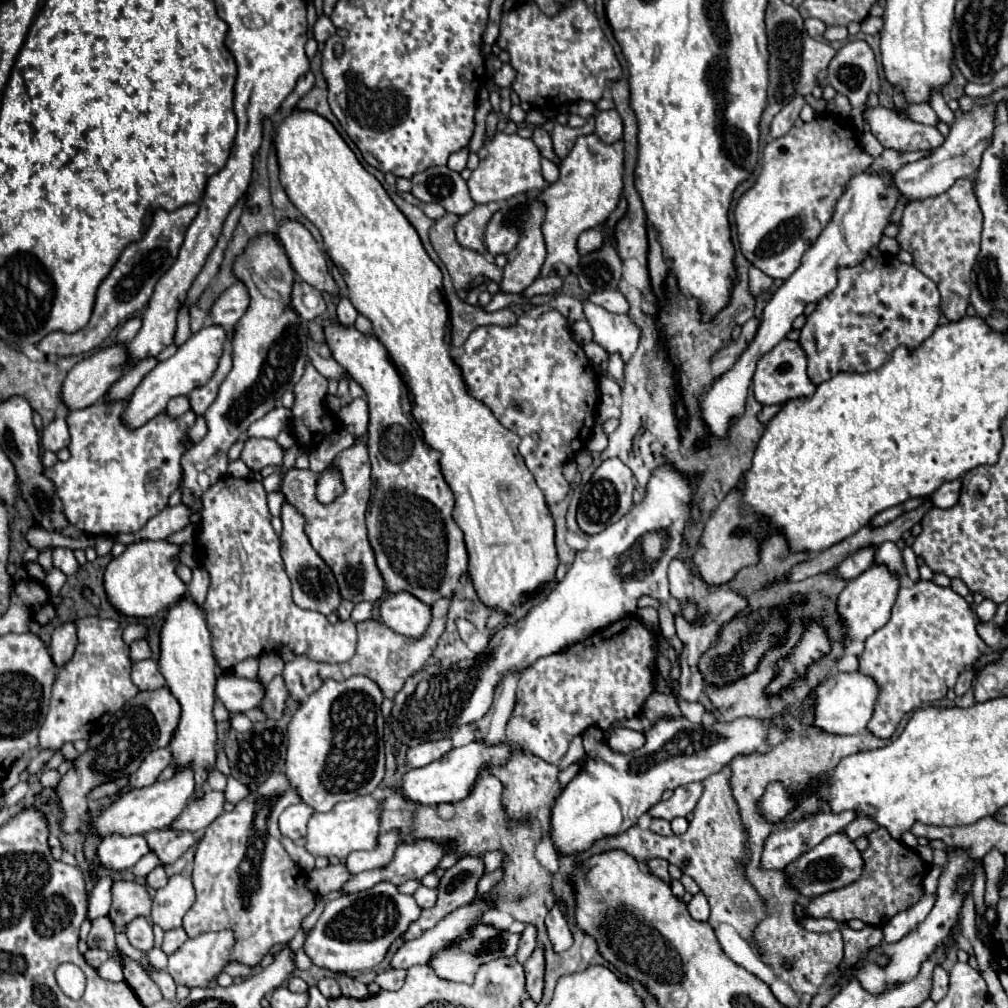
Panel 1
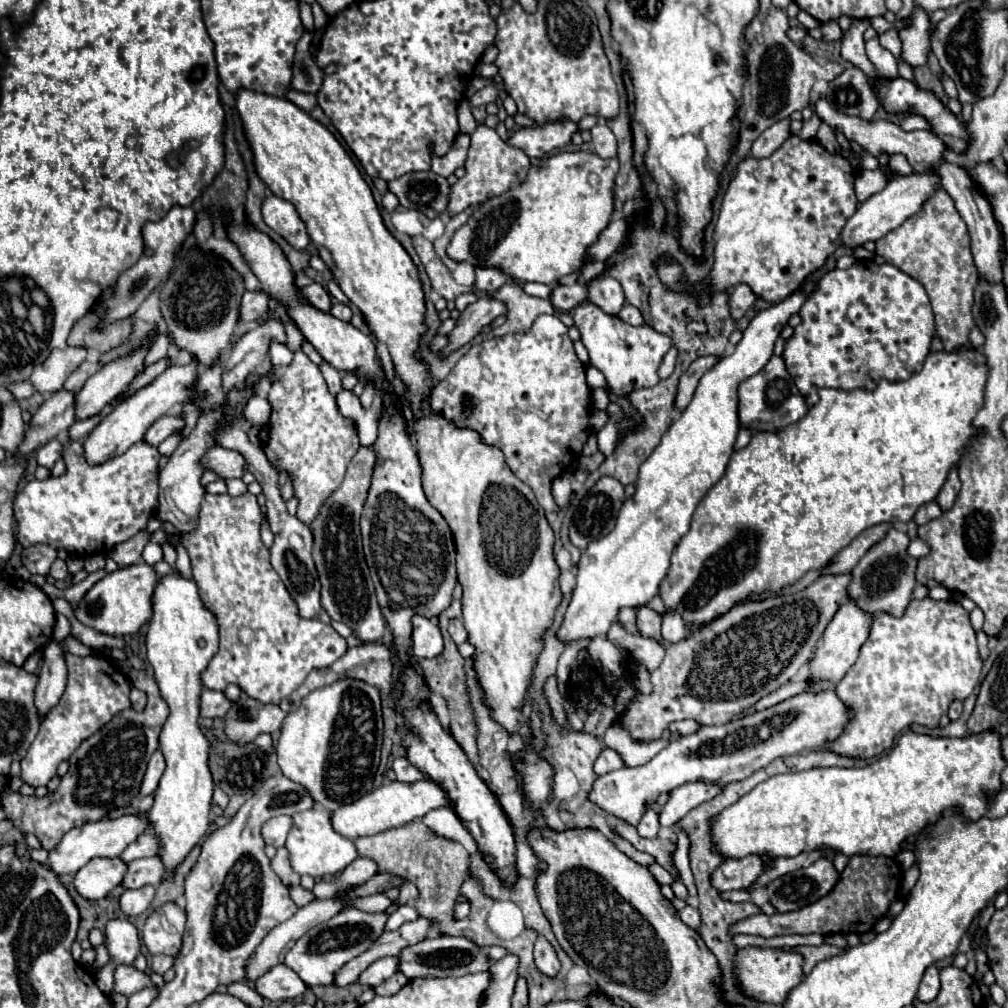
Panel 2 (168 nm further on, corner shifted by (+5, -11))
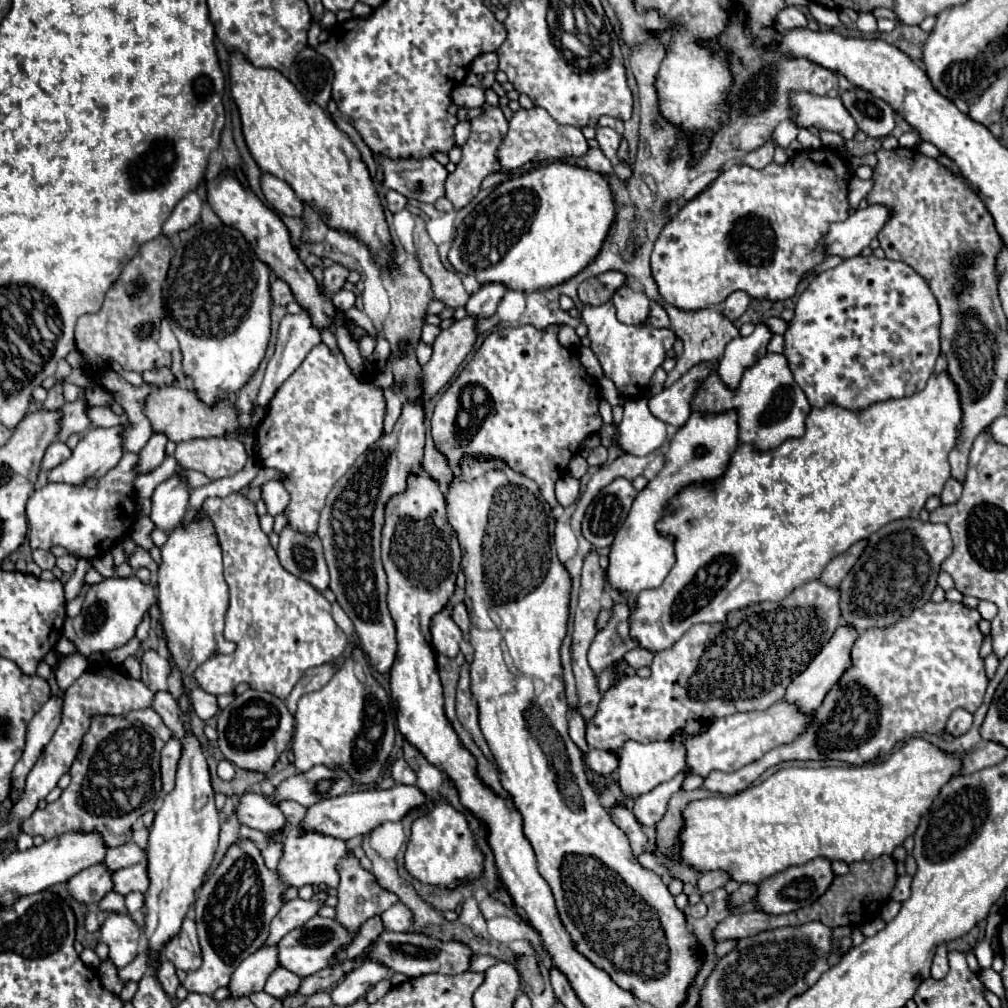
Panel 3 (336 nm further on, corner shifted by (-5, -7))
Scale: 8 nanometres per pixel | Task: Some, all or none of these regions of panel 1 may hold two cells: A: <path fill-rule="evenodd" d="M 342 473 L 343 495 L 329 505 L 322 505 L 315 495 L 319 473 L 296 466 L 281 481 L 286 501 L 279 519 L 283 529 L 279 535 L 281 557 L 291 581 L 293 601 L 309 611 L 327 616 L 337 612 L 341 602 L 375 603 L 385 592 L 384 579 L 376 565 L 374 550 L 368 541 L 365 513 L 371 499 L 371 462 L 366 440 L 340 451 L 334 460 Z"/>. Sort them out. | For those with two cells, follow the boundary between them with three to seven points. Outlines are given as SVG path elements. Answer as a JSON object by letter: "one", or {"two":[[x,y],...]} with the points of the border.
{"A":{"two":[[286,500],[304,517],[304,529],[309,543],[331,571],[339,595],[343,599]]}}

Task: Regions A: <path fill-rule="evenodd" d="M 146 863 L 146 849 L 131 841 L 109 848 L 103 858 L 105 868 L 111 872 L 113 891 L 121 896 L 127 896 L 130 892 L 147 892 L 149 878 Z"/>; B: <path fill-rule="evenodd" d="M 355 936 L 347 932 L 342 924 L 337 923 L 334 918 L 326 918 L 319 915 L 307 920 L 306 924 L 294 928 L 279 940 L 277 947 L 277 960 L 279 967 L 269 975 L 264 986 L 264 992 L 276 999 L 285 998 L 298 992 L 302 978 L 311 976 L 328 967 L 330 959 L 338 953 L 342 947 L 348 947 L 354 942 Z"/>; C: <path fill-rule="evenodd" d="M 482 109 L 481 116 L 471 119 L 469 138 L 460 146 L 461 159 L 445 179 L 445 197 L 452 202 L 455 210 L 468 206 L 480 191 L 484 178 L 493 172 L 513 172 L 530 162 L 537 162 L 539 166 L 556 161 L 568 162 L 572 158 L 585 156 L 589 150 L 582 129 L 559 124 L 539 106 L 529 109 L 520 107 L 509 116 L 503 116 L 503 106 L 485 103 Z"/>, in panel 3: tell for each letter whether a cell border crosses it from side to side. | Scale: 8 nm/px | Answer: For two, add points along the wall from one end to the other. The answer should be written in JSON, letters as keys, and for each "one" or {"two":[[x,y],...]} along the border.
{"A":{"two":[[144,864],[142,862],[133,863],[111,873]]},"B":{"two":[[279,966],[286,967],[301,979]]},"C":{"two":[[508,116],[506,132],[496,152],[498,171]]}}

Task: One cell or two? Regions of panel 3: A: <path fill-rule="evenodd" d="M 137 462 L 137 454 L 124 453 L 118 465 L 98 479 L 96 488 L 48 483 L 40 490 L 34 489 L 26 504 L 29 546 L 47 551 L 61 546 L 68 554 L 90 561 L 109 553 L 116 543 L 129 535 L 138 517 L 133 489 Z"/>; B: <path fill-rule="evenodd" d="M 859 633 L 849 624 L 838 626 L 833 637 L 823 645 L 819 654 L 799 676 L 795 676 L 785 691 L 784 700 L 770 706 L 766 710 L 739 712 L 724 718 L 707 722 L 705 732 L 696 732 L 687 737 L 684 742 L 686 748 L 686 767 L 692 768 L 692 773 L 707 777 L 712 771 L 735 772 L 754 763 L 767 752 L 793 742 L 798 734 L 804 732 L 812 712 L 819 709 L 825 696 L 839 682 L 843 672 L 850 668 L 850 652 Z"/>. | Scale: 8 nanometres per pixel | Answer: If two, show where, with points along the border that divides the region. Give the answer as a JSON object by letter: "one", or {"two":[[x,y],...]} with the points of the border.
{"A":"one","B":{"two":[[783,700],[792,703],[803,713],[811,713]]}}

